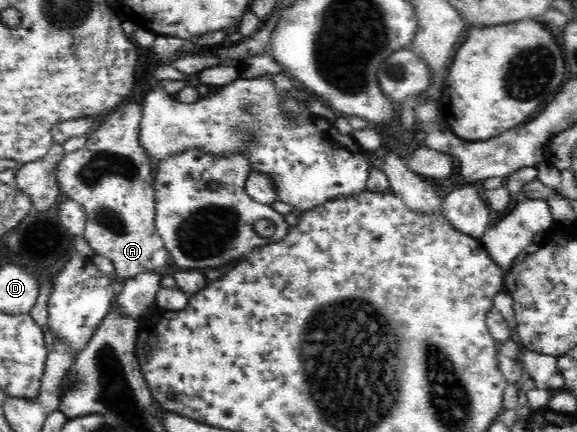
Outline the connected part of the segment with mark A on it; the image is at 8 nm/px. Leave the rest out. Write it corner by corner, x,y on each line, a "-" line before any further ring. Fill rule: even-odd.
125,101
118,108
115,108
113,111
109,112
109,117
105,119
105,122
101,123
95,130
92,130
87,135
87,143
82,148
72,153
67,153
63,159
60,159
60,162
57,164
56,169
56,178
58,179
58,186
60,193
67,195
68,199
72,199
75,203
78,203
83,210
85,210
85,216
87,216
87,225
84,229
84,238
93,249
95,254
102,255
107,259
110,259
115,266
115,275
121,277
121,279
130,280
133,279
136,275
146,271
158,270
165,265
167,257
169,257
169,250
165,247
162,237
157,233
155,226
156,219
156,199
155,199
155,186
154,186
154,172
155,165
151,162
151,158
146,153
146,150
142,147
141,144
141,131
140,123
143,118
142,104
136,103
135,101
129,102

